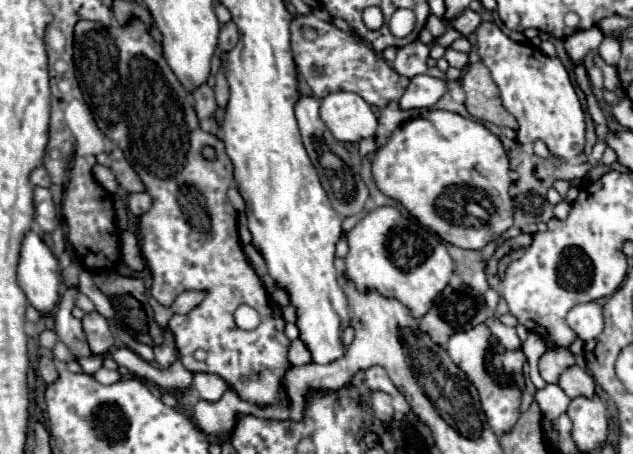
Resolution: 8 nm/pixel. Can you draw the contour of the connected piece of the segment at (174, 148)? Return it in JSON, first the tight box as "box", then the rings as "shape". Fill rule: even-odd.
{"box":[74,17,290,407],"shape":[[[132,17],[124,27],[104,27],[102,23],[78,21],[74,27],[74,65],[78,85],[90,105],[96,125],[124,151],[126,159],[146,185],[146,193],[150,193],[154,199],[150,211],[140,219],[142,255],[152,271],[154,299],[158,303],[174,303],[174,299],[184,291],[208,291],[206,299],[198,307],[194,307],[188,315],[172,315],[168,323],[184,367],[192,373],[204,371],[220,375],[242,399],[250,403],[262,407],[278,403],[282,399],[282,377],[290,367],[286,361],[290,341],[284,335],[284,319],[272,317],[274,307],[238,243],[236,209],[226,197],[226,191],[234,181],[234,173],[232,161],[224,151],[224,143],[218,137],[202,131],[198,125],[188,127],[186,113],[194,113],[190,105],[190,93],[180,87],[176,75],[162,57],[160,43],[148,35],[146,25],[138,17]],[[204,147],[214,147],[214,159],[202,157]],[[242,303],[254,307],[262,317],[262,323],[254,331],[242,331],[234,323],[234,311]],[[198,349],[206,353],[206,359],[198,361],[194,357]]]}

